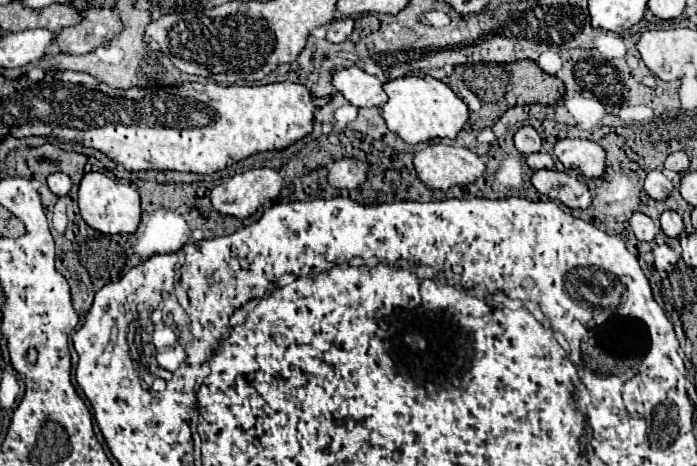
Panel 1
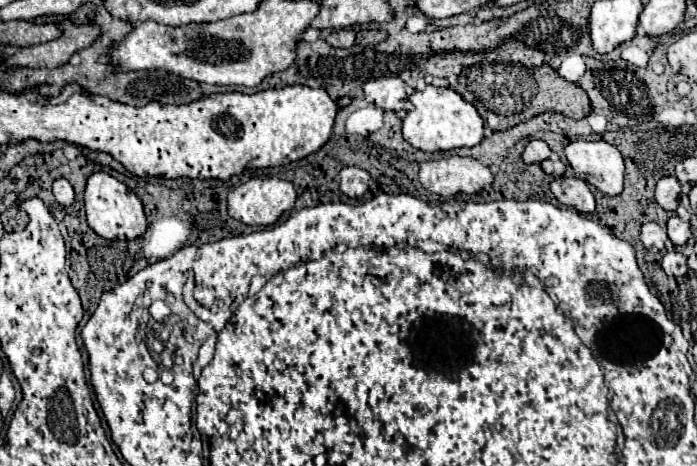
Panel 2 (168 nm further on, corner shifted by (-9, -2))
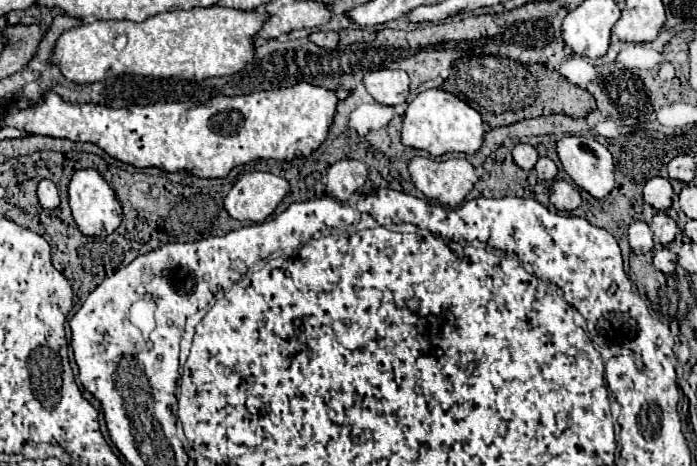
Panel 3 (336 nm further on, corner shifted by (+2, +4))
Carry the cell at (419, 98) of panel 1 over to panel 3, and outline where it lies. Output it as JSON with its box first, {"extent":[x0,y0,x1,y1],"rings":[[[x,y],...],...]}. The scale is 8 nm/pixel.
{"extent":[401,88,483,156],"rings":[[[435,88],[425,90],[409,102],[407,112],[403,116],[403,130],[401,130],[401,142],[409,148],[425,150],[433,156],[443,156],[447,152],[465,152],[475,154],[483,146],[483,120],[481,114],[471,108],[467,102],[459,100],[457,96]]]}

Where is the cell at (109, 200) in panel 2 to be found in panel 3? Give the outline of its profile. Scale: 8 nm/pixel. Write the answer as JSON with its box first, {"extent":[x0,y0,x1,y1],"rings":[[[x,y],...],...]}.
{"extent":[69,170,121,236],"rings":[[[77,170],[69,182],[69,208],[77,222],[77,228],[85,236],[101,236],[111,234],[121,224],[121,204],[113,192],[113,188],[101,178],[97,170]]]}

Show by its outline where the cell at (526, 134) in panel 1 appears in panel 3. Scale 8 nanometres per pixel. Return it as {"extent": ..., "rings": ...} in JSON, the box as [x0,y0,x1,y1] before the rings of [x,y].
{"extent":[513,144,539,170],"rings":[[[517,144],[517,146],[513,148],[513,160],[515,160],[515,164],[517,164],[521,170],[531,170],[531,168],[535,166],[537,158],[539,158],[539,156],[537,156],[535,148],[529,146],[529,144]]]}

